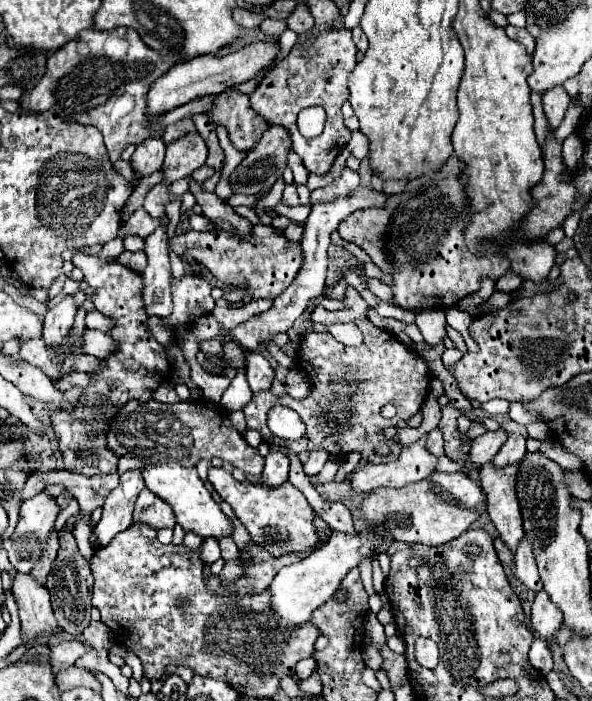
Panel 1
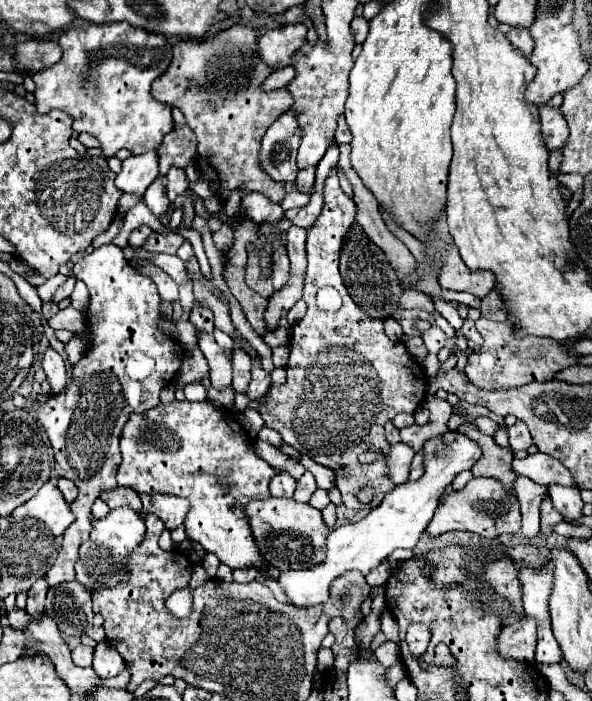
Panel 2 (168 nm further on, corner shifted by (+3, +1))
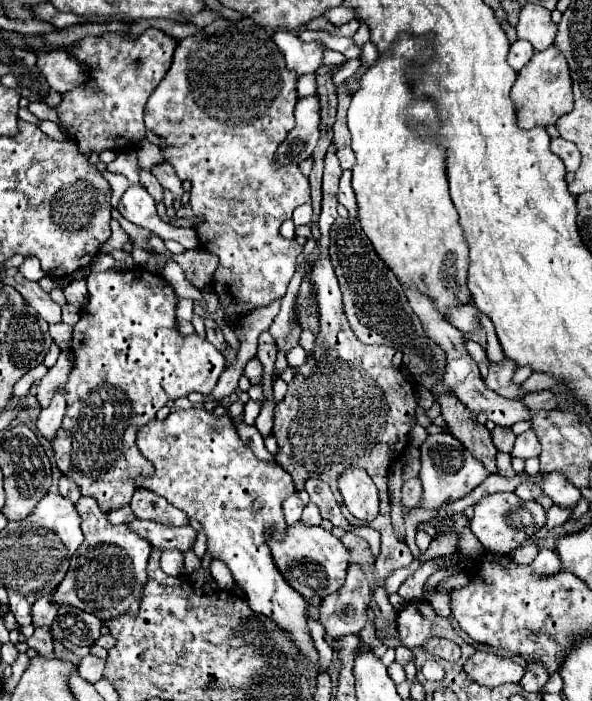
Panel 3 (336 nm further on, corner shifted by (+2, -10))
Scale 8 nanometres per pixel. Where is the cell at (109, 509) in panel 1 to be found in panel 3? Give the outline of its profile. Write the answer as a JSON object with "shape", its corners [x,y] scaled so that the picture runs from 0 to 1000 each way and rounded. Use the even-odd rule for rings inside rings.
{"shape":[[[135,709],[128,729],[139,738],[142,775],[118,797],[115,820],[91,846],[91,860],[111,860],[182,886],[203,874],[230,874],[247,832],[247,803],[257,777],[209,749],[189,749],[155,709]]]}

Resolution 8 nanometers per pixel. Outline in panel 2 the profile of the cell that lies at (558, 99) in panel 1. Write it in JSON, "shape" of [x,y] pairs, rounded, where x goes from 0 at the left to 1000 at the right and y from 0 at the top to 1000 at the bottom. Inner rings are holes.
{"shape":[[[910,151],[910,165],[914,165],[914,185],[917,197],[927,214],[948,214],[951,205],[958,205],[958,174],[951,163],[938,154],[927,151]]]}

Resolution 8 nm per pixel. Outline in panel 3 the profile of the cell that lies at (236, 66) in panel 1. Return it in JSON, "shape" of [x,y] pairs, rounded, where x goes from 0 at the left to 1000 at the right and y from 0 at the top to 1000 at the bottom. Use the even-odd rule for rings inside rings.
{"shape":[[[466,44],[463,61],[476,73],[483,84],[483,96],[503,107],[534,104],[544,93],[544,64],[541,61],[514,61],[490,44]]]}

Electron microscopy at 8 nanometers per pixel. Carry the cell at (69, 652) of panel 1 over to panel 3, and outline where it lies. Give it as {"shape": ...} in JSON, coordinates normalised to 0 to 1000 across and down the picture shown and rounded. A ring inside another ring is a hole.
{"shape":[[[145,934],[139,946],[132,949],[135,966],[142,966],[152,974],[162,974],[172,966],[172,957],[176,957],[176,940],[159,937],[159,934]]]}

